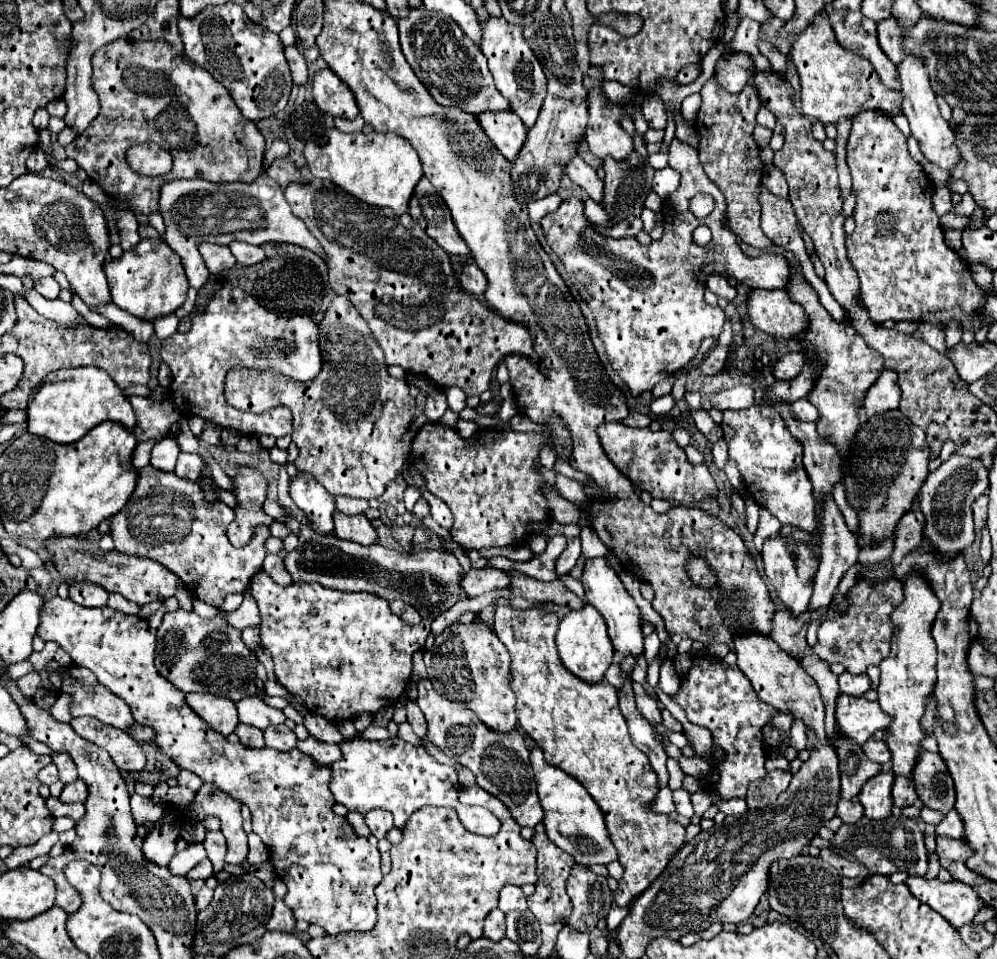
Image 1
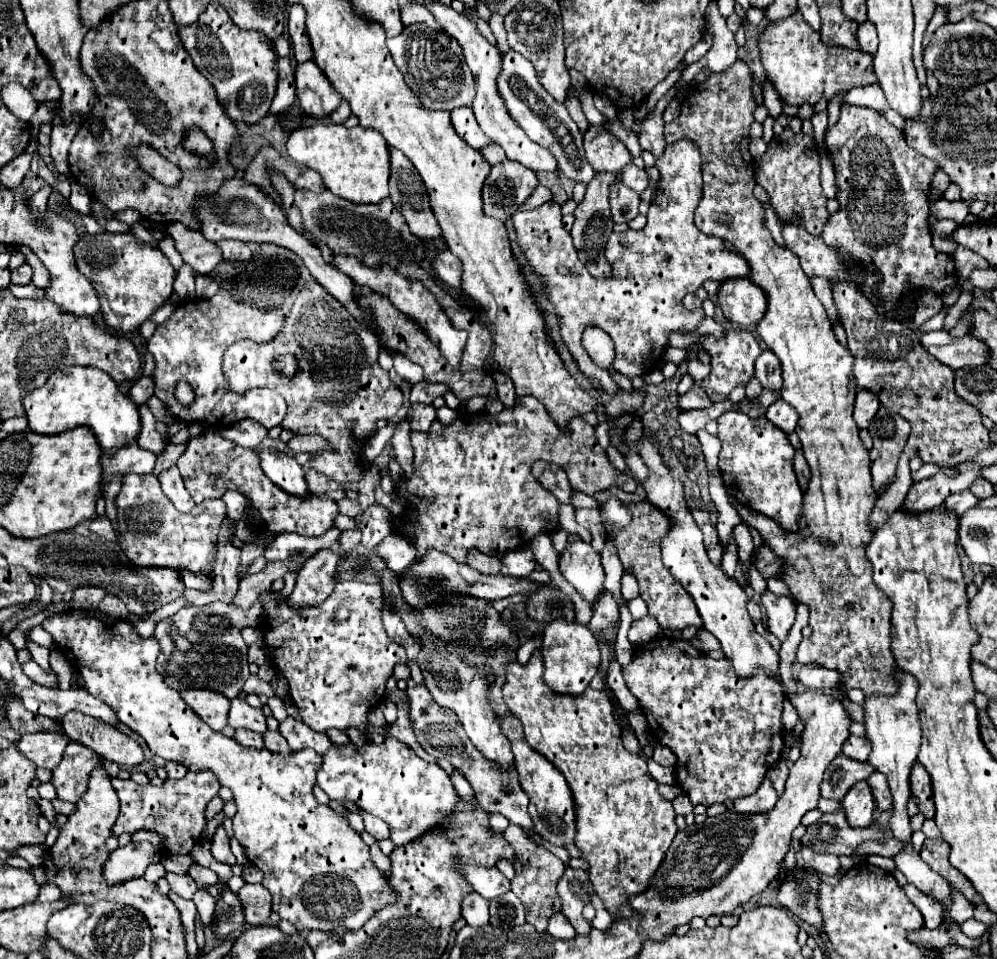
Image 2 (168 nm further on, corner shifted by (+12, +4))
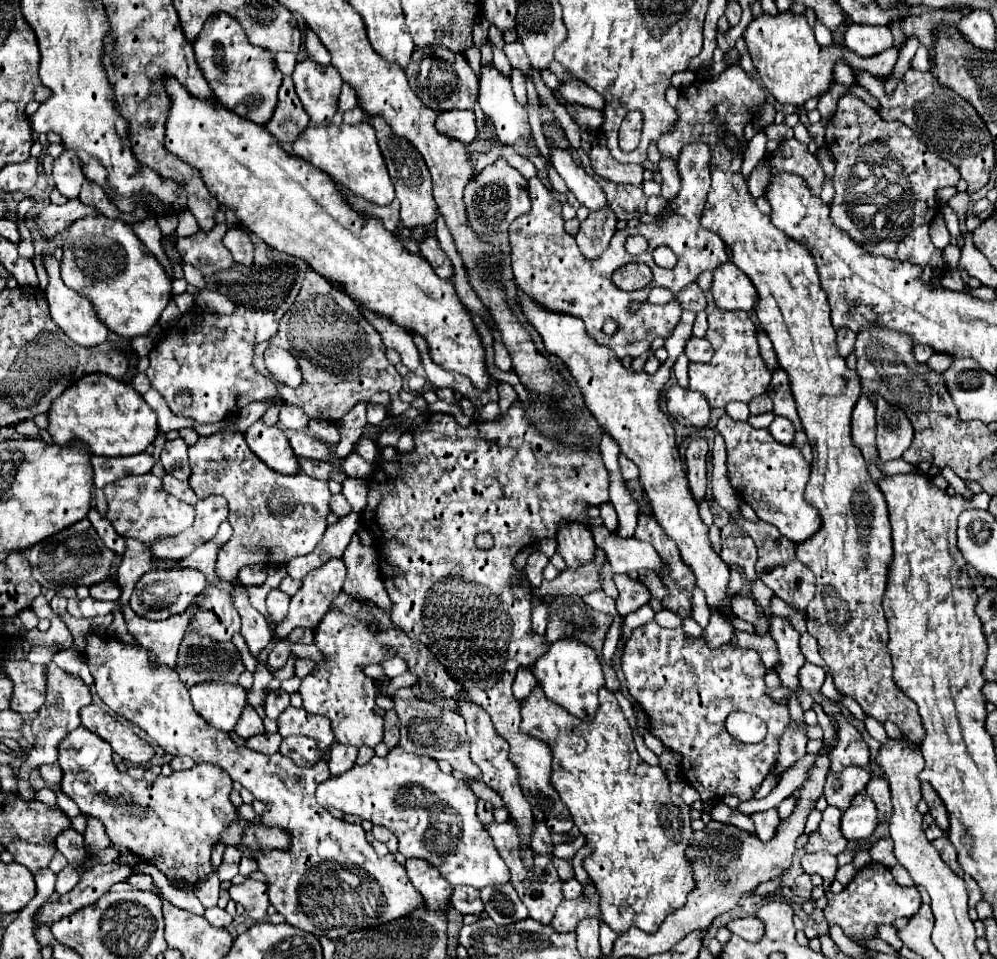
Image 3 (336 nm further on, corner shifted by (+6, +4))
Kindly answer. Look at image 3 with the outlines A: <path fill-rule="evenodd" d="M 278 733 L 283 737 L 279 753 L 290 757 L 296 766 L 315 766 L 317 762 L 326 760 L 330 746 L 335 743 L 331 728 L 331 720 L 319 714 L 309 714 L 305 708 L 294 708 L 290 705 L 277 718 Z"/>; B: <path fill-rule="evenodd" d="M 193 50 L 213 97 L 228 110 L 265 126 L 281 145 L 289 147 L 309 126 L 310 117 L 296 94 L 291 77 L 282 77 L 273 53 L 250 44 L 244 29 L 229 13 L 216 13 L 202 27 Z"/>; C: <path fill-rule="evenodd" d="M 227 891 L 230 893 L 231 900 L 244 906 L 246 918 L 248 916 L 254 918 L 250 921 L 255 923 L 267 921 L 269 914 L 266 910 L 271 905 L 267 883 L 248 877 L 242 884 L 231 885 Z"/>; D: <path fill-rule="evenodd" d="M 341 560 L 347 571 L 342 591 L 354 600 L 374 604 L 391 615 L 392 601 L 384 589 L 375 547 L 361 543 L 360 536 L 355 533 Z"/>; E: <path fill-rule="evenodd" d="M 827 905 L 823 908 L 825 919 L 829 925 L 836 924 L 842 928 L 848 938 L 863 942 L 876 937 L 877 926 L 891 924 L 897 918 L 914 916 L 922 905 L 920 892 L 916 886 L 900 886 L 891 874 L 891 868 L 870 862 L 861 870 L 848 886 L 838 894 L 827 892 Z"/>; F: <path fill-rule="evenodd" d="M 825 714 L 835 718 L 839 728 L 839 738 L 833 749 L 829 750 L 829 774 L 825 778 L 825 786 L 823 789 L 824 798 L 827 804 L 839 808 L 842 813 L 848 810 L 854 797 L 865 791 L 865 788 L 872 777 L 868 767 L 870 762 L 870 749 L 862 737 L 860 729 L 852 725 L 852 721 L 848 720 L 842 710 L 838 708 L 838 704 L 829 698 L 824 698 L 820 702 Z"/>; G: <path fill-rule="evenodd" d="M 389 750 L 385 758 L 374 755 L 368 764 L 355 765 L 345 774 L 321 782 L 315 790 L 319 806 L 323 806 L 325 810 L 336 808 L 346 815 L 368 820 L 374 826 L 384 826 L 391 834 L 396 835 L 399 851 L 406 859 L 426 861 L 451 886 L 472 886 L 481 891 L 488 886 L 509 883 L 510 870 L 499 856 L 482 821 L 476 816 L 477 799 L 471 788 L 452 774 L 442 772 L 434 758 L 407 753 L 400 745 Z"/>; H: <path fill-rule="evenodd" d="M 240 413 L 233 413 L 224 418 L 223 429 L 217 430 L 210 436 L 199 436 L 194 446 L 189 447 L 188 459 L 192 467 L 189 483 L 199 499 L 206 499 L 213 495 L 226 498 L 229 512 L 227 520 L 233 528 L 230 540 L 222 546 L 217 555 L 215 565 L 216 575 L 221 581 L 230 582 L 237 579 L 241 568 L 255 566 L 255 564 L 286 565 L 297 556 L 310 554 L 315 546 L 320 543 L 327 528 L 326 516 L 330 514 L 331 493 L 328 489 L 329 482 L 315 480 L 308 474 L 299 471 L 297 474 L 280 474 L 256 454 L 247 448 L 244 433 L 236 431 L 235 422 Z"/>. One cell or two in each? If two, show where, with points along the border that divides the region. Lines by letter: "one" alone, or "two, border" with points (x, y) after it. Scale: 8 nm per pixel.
A: two, border (283, 737), (293, 734), (313, 737), (318, 745), (327, 752)
B: two, border (283, 77), (278, 88), (273, 114), (265, 125)
C: one
D: one
E: one
F: two, border (867, 768), (853, 765), (837, 772), (829, 773)
G: one
H: one

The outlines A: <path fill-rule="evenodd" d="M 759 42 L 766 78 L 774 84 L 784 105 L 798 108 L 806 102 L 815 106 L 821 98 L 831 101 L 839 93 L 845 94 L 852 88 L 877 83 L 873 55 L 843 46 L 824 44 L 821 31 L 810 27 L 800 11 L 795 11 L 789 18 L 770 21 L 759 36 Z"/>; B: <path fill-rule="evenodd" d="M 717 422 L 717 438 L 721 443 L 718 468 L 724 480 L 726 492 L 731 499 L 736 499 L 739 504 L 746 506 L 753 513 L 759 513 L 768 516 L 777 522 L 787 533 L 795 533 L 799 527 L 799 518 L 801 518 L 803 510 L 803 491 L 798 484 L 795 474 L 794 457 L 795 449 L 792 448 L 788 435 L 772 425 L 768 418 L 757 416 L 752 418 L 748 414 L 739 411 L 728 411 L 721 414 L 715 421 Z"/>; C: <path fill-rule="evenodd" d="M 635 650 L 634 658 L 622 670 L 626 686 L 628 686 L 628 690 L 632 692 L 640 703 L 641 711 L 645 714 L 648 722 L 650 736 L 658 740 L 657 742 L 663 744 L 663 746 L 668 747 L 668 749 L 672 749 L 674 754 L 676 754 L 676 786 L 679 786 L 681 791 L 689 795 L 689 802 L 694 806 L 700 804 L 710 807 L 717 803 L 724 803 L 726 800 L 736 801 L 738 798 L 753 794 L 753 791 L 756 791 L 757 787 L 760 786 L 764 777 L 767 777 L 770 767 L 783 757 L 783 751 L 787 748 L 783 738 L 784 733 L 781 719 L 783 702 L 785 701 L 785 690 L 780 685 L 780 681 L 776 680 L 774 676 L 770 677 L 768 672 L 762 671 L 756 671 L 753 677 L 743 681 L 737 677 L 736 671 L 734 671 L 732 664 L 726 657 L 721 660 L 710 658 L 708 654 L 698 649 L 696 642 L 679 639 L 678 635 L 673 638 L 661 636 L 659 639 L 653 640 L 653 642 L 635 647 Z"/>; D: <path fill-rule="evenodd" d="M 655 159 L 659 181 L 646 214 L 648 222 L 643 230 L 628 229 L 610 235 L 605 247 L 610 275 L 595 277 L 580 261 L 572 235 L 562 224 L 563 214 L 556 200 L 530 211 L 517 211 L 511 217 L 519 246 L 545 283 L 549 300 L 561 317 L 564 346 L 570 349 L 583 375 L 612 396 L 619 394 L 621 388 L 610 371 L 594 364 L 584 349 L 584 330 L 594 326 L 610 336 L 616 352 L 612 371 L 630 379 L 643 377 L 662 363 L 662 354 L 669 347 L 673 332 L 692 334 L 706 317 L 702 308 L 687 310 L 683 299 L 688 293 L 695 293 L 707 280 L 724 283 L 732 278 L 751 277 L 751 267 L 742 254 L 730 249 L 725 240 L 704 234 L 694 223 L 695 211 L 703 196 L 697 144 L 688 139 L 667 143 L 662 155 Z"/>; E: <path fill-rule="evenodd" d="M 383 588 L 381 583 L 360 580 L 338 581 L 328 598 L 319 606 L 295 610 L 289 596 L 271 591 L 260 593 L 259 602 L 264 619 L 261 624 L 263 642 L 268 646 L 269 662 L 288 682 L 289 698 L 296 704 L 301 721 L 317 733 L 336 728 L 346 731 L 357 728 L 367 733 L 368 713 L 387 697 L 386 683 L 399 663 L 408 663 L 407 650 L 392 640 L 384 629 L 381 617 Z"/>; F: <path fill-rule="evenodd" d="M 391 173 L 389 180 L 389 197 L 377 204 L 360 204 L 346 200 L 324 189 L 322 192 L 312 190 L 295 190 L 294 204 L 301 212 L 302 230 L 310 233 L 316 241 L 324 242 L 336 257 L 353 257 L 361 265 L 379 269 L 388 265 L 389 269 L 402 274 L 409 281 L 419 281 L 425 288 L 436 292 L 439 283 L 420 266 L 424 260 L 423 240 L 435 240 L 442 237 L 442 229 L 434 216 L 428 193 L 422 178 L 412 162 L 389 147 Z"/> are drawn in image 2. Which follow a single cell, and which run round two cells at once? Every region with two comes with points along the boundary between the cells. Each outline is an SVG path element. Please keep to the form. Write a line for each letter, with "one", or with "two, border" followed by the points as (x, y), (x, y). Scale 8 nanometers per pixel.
A: one
B: one
C: one
D: one
E: one
F: two, border (389, 197), (409, 228), (423, 239)

